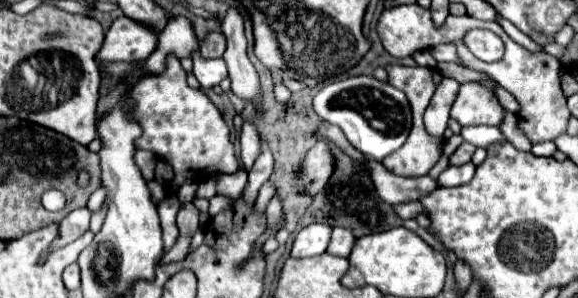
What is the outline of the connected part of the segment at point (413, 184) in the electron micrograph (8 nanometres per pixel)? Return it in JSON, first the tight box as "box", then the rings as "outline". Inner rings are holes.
{"box":[369,161,437,205],"outline":[[[369,161],[369,173],[375,183],[375,189],[379,197],[391,205],[419,201],[425,197],[425,193],[431,193],[431,189],[437,189],[437,181],[429,175],[423,177],[401,177],[385,169],[381,161]]]}

